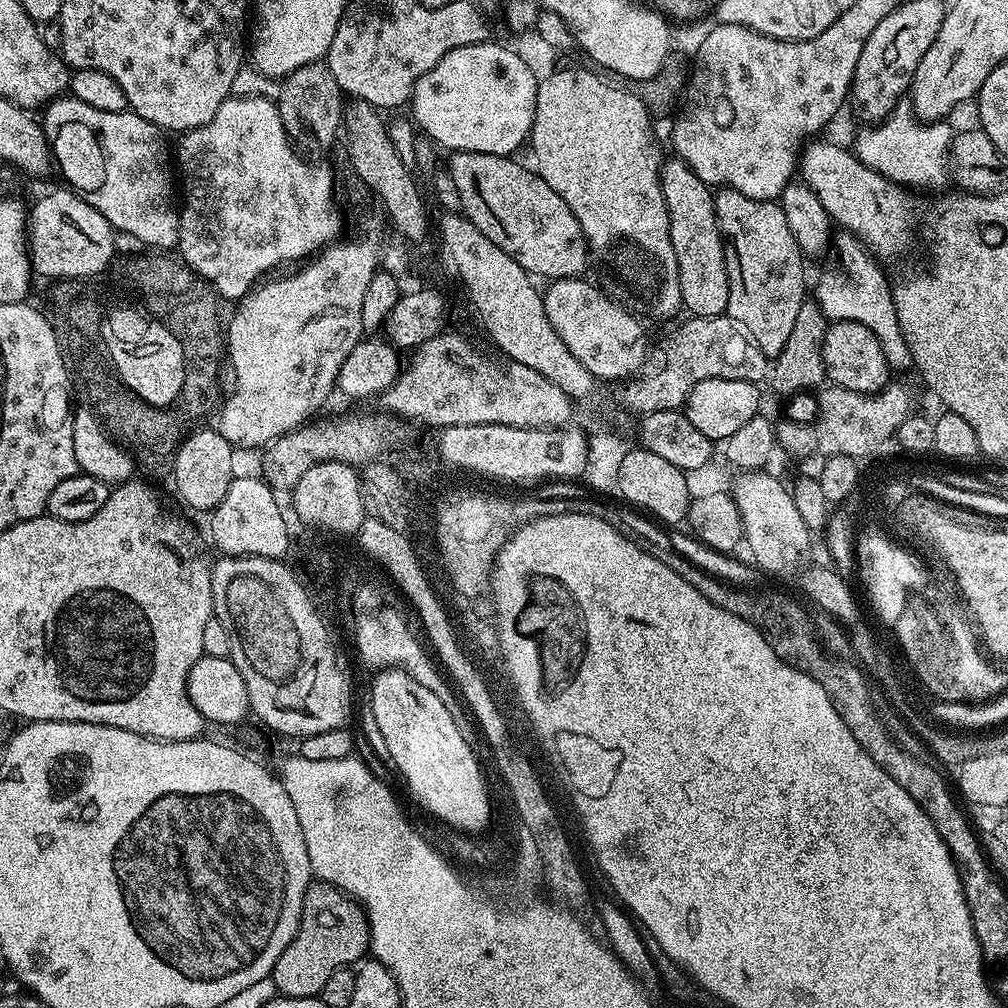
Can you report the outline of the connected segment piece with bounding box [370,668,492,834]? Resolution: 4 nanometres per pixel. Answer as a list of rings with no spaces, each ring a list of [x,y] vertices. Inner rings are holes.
[[[385,668],[377,671],[376,676],[372,680],[372,695],[370,695],[370,701],[372,704],[375,721],[378,722],[379,733],[382,734],[383,741],[386,742],[386,747],[389,750],[389,758],[391,767],[396,767],[398,771],[404,775],[404,780],[408,783],[410,791],[416,795],[416,800],[425,808],[428,812],[433,812],[438,819],[444,824],[449,824],[452,830],[459,830],[464,834],[473,834],[472,832],[480,832],[488,824],[488,819],[492,816],[492,804],[488,801],[488,794],[490,798],[490,788],[484,785],[484,776],[480,773],[480,764],[476,761],[476,756],[472,753],[472,748],[468,745],[468,740],[464,737],[462,729],[456,725],[456,720],[452,717],[452,712],[447,707],[449,706],[445,700],[438,698],[438,694],[434,694],[426,686],[422,686],[418,682],[414,682],[414,678],[410,678],[410,674],[406,674],[401,668]]]

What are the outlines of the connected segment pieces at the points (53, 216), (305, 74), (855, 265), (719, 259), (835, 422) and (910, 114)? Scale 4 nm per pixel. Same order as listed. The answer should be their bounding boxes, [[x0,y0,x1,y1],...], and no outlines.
[[28,186,114,282],[276,61,346,152],[814,231,912,369],[660,159,730,316],[776,382,913,458],[854,102,954,190]]

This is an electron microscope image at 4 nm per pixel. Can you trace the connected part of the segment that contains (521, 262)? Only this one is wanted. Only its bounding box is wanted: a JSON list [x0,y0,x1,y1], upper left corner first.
[446,152,590,281]

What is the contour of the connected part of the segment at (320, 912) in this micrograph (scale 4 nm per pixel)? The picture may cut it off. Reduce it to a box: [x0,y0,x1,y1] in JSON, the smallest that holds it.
[270,882,368,997]

